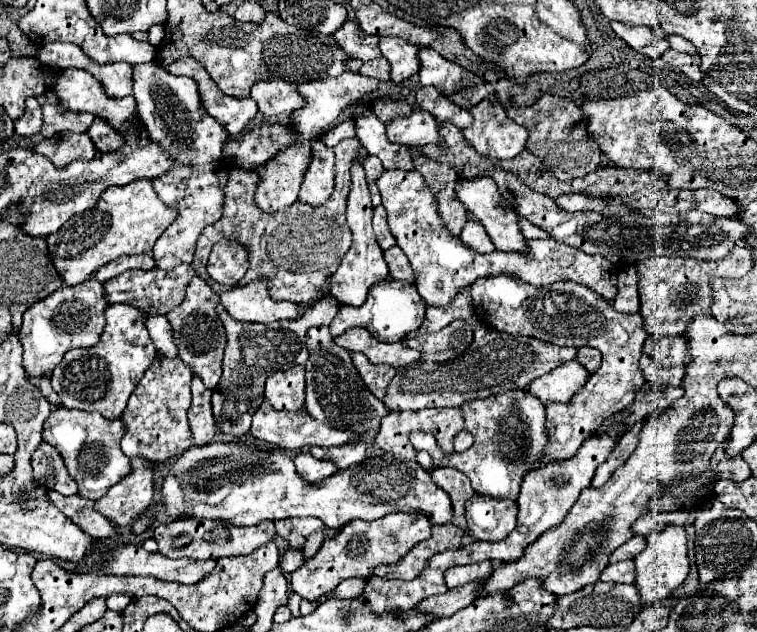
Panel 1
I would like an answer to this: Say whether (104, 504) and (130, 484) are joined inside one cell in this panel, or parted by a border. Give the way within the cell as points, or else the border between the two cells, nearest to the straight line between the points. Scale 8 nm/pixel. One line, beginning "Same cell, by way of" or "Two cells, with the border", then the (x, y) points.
Same cell, by way of (115, 492)

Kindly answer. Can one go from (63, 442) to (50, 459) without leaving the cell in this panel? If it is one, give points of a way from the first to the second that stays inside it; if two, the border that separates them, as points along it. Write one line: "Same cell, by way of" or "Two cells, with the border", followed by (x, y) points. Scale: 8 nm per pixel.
Two cells, with the border (43, 441), (46, 441), (47, 443), (49, 443), (49, 445), (52, 445), (61, 454), (65, 467), (69, 472), (69, 475), (77, 482), (78, 494)

